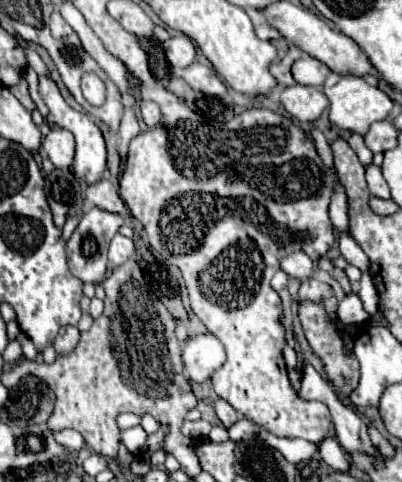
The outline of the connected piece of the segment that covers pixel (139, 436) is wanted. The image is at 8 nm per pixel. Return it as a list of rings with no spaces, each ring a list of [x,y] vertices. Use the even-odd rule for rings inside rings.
[[[135,426],[135,428],[129,428],[129,430],[121,432],[121,442],[127,446],[127,450],[133,456],[141,454],[141,448],[145,446],[145,440],[147,440],[147,434],[141,426]]]

